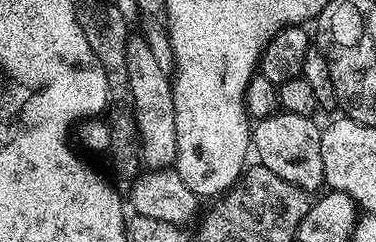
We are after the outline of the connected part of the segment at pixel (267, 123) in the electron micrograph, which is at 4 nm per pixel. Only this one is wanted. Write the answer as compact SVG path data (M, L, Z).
M278 110L273 116L255 121L250 132L250 144L254 149L254 156L260 159L257 160L259 167L274 170L278 178L298 186L309 194L319 193L324 184L322 142L320 141L322 128L314 121L312 116Z

